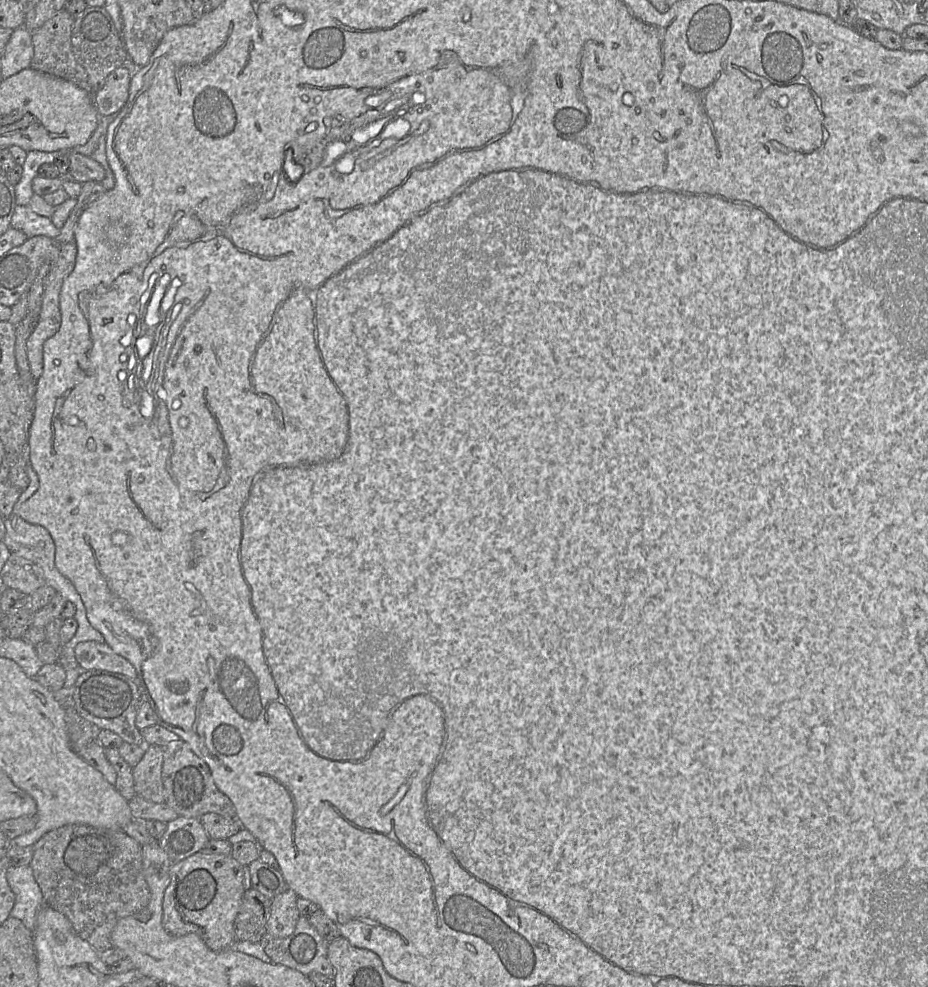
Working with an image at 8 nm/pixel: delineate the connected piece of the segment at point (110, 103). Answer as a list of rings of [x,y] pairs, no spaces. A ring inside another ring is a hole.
[[[126,65],[113,70],[104,85],[92,94],[95,107],[101,116],[118,113],[129,96],[131,73]]]

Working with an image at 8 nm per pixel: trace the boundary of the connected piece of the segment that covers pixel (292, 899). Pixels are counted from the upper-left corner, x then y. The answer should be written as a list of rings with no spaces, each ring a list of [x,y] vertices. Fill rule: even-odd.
[[[290,888],[271,899],[271,908],[266,932],[276,938],[290,936],[300,917],[297,908],[298,895]]]

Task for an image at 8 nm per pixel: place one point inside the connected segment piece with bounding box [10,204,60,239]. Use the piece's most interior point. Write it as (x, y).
(24, 219)

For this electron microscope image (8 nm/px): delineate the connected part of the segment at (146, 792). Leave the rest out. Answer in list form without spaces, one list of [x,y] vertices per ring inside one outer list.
[[[145,745],[142,759],[132,768],[134,789],[137,796],[154,803],[165,803],[162,765],[163,747]]]

